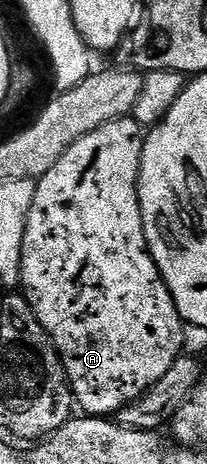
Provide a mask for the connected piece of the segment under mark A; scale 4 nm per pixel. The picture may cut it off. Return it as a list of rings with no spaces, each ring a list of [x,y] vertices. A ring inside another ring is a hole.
[[[125,118],[104,124],[98,130],[86,134],[81,140],[76,140],[58,158],[53,168],[40,177],[36,184],[34,202],[30,206],[30,214],[24,231],[24,245],[22,246],[22,270],[20,282],[23,295],[28,297],[28,302],[35,319],[39,320],[44,331],[48,333],[60,361],[64,363],[64,373],[68,375],[68,384],[72,388],[72,394],[77,405],[85,408],[87,415],[92,418],[108,418],[113,414],[119,414],[128,404],[134,403],[136,397],[143,396],[148,389],[160,381],[162,374],[174,366],[174,362],[182,355],[184,346],[184,325],[180,312],[176,309],[174,298],[154,262],[154,258],[148,253],[148,243],[144,233],[142,222],[142,210],[140,209],[140,195],[136,189],[140,185],[140,159],[144,149],[145,133],[140,132],[142,124],[139,119]]]

